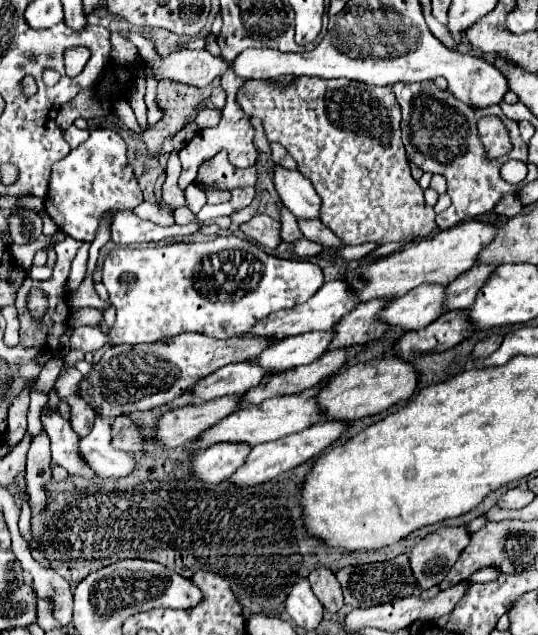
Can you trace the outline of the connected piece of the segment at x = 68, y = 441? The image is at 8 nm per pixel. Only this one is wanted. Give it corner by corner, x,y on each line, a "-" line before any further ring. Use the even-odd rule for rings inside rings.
46,406
42,412
42,424
52,440
54,464
66,468
66,472
72,476
82,476
86,480
98,478
96,472
92,472
92,468
88,468
88,464
84,464
84,458
80,456
80,450
78,450
80,436
72,430
70,422
58,414
58,410
50,412

